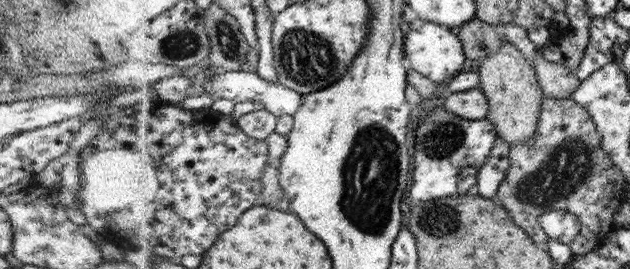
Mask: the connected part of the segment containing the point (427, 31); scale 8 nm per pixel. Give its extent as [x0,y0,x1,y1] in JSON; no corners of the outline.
[406,16,465,89]

